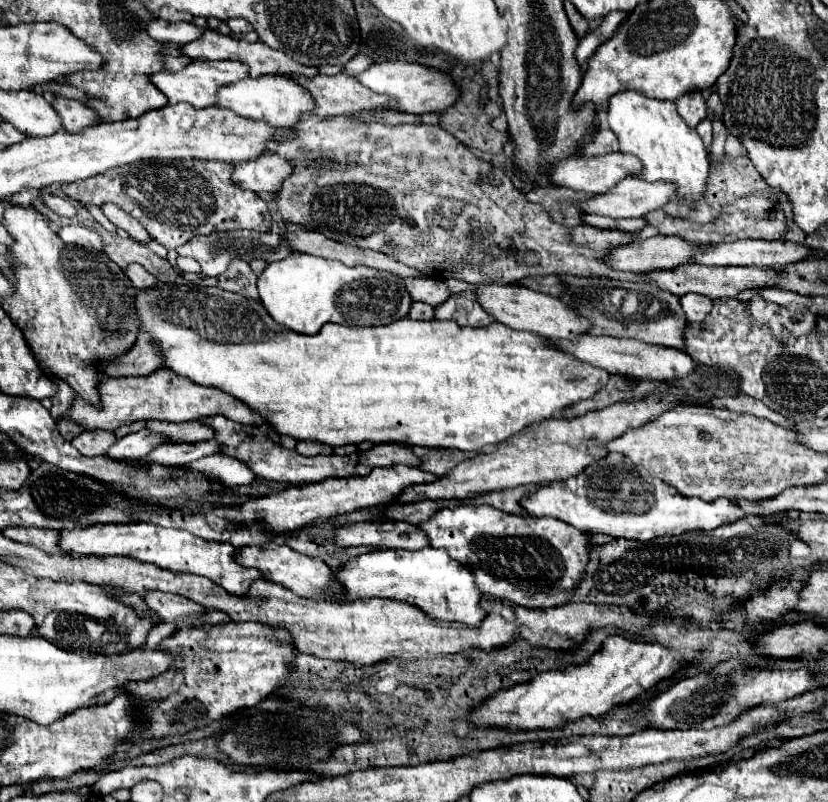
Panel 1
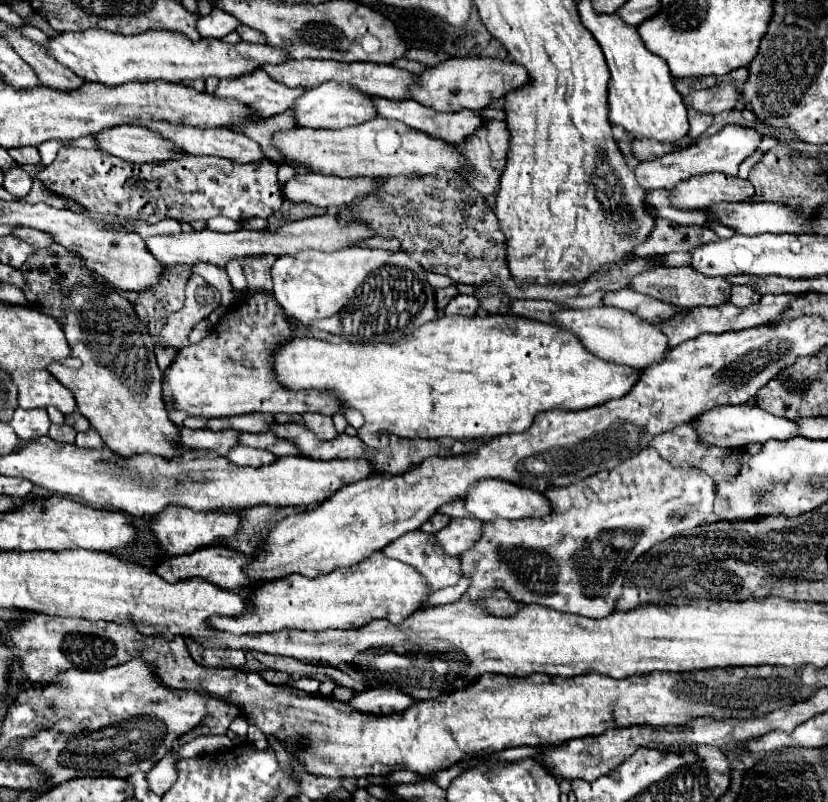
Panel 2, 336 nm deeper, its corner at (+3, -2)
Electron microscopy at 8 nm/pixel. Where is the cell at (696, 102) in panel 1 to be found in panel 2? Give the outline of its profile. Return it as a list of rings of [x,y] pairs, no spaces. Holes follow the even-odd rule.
[[[721,81],[711,89],[701,89],[701,91],[695,91],[693,95],[687,95],[687,101],[693,109],[701,113],[717,115],[721,111],[733,109],[739,103],[739,95],[741,95],[739,89],[731,81]]]

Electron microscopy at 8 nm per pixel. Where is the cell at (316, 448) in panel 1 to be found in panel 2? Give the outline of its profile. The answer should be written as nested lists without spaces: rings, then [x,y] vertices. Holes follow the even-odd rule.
[[[305,413],[303,417],[305,417],[305,427],[311,429],[319,439],[329,441],[329,439],[335,439],[339,435],[333,427],[331,417],[325,417],[321,413]]]

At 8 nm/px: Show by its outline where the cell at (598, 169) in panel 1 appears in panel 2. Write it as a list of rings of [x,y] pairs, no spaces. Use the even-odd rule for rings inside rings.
[[[725,125],[719,133],[707,137],[707,139],[701,139],[697,145],[693,145],[685,151],[677,151],[677,155],[665,155],[663,159],[655,159],[655,161],[637,165],[635,175],[645,191],[653,191],[653,189],[661,189],[661,187],[673,189],[677,183],[691,179],[695,175],[705,175],[705,173],[737,175],[743,159],[747,159],[751,153],[755,153],[759,149],[759,143],[761,143],[761,135],[755,129],[743,127],[743,125]]]

